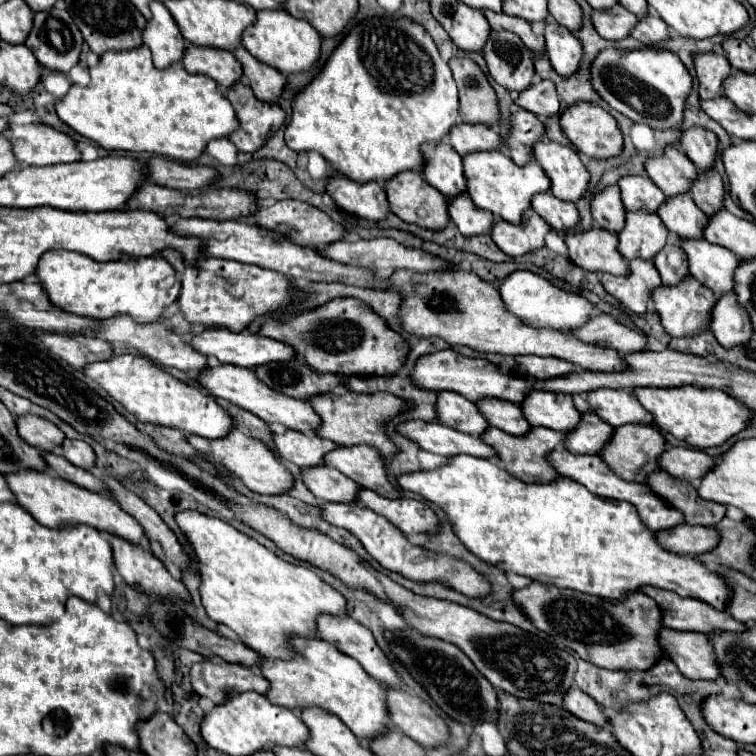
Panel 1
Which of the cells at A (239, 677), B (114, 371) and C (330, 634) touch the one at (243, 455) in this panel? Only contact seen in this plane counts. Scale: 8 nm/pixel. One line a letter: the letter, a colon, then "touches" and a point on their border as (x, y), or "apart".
A: apart
B: touches (212, 438)
C: apart

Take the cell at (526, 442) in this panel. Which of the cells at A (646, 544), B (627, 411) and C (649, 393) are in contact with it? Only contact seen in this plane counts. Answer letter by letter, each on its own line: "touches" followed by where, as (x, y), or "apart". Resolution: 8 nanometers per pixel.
A: touches (519, 478)
B: apart
C: apart

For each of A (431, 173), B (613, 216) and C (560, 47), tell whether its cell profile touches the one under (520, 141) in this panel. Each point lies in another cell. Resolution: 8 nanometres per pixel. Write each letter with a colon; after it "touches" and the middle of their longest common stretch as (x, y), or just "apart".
A: apart
B: apart
C: apart

